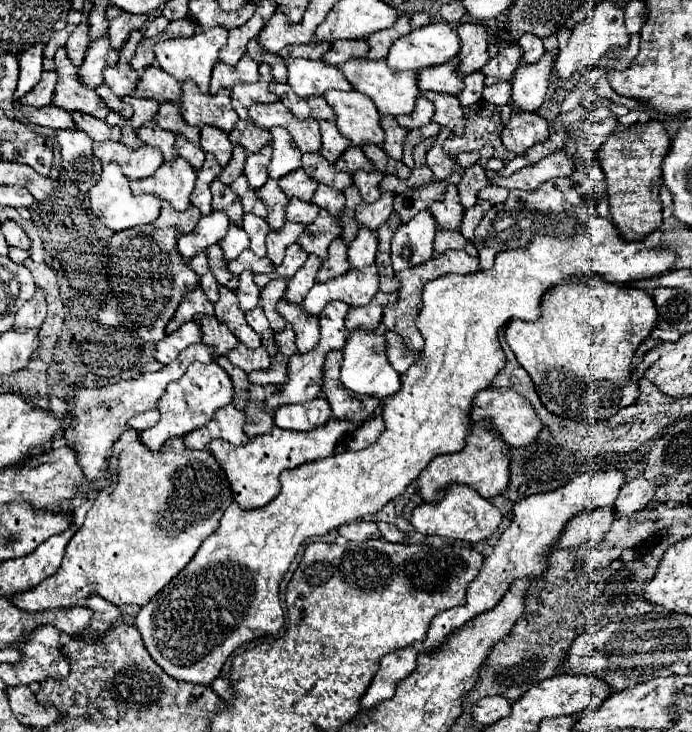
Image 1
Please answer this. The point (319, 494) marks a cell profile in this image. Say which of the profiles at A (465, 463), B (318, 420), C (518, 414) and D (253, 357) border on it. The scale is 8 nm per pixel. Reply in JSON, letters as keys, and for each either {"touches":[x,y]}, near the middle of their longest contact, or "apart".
{"A":{"touches":[445,454]},"B":"apart","C":{"touches":[472,402]},"D":"apart"}

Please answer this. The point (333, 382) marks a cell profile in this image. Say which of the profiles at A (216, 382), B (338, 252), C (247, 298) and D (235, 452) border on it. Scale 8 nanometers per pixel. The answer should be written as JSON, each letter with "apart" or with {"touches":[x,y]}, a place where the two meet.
{"A":"apart","B":"apart","C":"apart","D":{"touches":[346,420]}}

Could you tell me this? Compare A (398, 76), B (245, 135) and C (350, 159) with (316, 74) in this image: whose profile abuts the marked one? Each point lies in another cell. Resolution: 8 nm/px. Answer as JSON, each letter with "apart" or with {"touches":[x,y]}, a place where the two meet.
{"A":{"touches":[345,78]},"B":"apart","C":"apart"}

